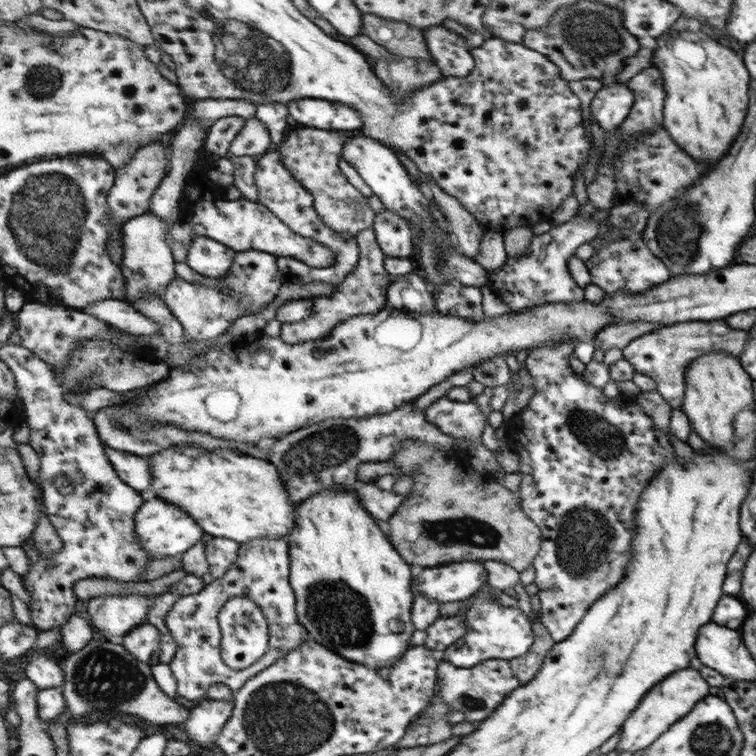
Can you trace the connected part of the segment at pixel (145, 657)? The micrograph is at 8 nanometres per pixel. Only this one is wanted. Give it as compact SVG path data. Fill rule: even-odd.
M150 622L138 625L122 643L138 660L156 666L163 662L163 631Z

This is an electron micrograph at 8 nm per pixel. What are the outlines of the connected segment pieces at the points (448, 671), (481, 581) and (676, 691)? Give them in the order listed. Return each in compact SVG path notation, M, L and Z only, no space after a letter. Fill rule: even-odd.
M444 659L439 661L438 666L438 685L437 694L442 693L444 701L451 710L462 712L468 722L479 722L496 709L510 696L512 692L518 689L522 683L518 682L519 677L511 669L509 660L491 659L484 661L471 669L454 666L451 662Z
M483 561L454 562L416 569L413 590L440 603L463 601L479 593L489 578L489 571L485 569Z
M692 668L682 670L680 674L672 674L672 678L668 678L668 682L660 682L660 686L656 686L656 690L652 690L652 694L648 694L648 698L644 698L644 706L640 706L640 710L636 710L636 714L632 714L632 718L628 717L628 722L624 721L624 730L622 730L622 736L616 749L618 754L623 750L636 754L636 752L648 748L670 726L686 716L696 702L708 696L710 686L699 670L692 670Z

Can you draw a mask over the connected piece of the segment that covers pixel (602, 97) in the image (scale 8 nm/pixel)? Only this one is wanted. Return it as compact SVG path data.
M627 83L603 85L591 101L591 116L608 134L627 120L634 102L635 93Z

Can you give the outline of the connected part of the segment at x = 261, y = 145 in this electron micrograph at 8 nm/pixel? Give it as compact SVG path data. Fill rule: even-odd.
M257 116L248 119L243 131L228 145L228 155L236 156L258 156L265 155L275 149L272 131L268 125Z

